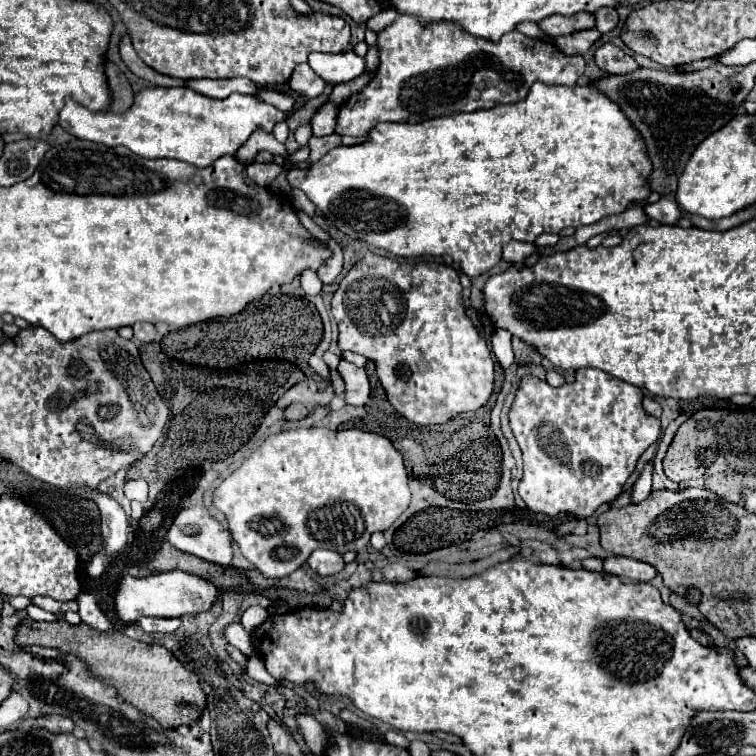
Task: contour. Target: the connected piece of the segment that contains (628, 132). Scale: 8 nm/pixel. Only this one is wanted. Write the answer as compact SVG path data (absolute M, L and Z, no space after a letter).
M536 83L532 85L528 97L524 101L512 103L512 105L496 105L492 109L482 109L476 113L458 113L456 117L438 117L424 123L384 123L376 125L376 129L370 133L370 139L362 145L352 147L336 147L328 151L318 163L312 163L310 169L290 169L286 173L286 179L292 187L302 189L308 199L328 217L332 225L336 225L340 231L344 231L352 239L366 241L372 247L386 249L400 257L418 257L418 255L450 255L456 263L460 263L462 271L476 279L478 275L492 269L502 259L502 247L510 241L534 241L542 233L558 233L564 227L582 227L590 225L602 217L622 213L628 203L638 199L648 199L650 187L648 177L652 175L652 161L648 161L648 151L644 145L644 137L634 129L632 121L628 121L626 113L616 105L612 99L604 97L600 89L596 89L592 83L586 85L546 85Z

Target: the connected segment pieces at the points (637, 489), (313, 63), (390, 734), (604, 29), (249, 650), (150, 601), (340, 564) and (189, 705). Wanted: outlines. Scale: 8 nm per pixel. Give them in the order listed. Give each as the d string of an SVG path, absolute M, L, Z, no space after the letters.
M648 463L640 475L640 479L634 485L634 493L632 493L632 503L640 503L650 495L650 487L652 487L652 465Z
M344 51L338 55L330 53L312 53L308 65L326 81L326 83L346 83L360 77L366 69L366 59L354 51Z
M388 729L388 731L386 731L386 735L384 735L384 739L386 739L388 743L396 745L396 747L402 747L402 749L406 749L406 747L408 747L408 739L406 739L402 733L394 731L394 729Z
M602 7L594 15L596 15L596 29L600 33L608 33L618 25L618 13L614 7Z
M232 623L232 625L228 625L226 631L224 631L224 635L226 635L226 639L230 641L230 645L234 645L236 649L240 649L246 657L252 657L252 655L254 655L254 657L260 657L256 645L252 643L250 635L242 629L240 623Z
M168 571L158 573L150 577L130 577L124 575L118 591L116 591L116 613L124 623L136 623L138 617L150 615L150 617L184 617L194 613L210 611L210 607L216 603L216 599L222 595L222 591L216 585L210 585L204 581L204 577L196 577L184 571Z
M314 551L308 557L308 565L318 575L332 577L332 575L338 575L344 569L344 559L336 551Z
M24 619L16 633L18 645L42 645L54 647L62 653L72 653L82 659L90 671L102 677L106 683L118 689L118 695L140 709L142 713L160 721L162 727L182 727L196 723L206 709L206 693L198 683L198 677L188 671L166 647L148 645L136 639L126 637L120 631L100 633L84 623L68 625L68 623L38 623L32 619Z

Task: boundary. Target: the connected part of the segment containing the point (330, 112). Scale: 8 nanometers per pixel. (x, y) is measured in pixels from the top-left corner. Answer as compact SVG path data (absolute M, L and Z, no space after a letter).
M326 103L318 109L318 113L312 117L310 127L312 135L324 137L330 133L336 133L336 121L338 121L338 107L334 103Z

